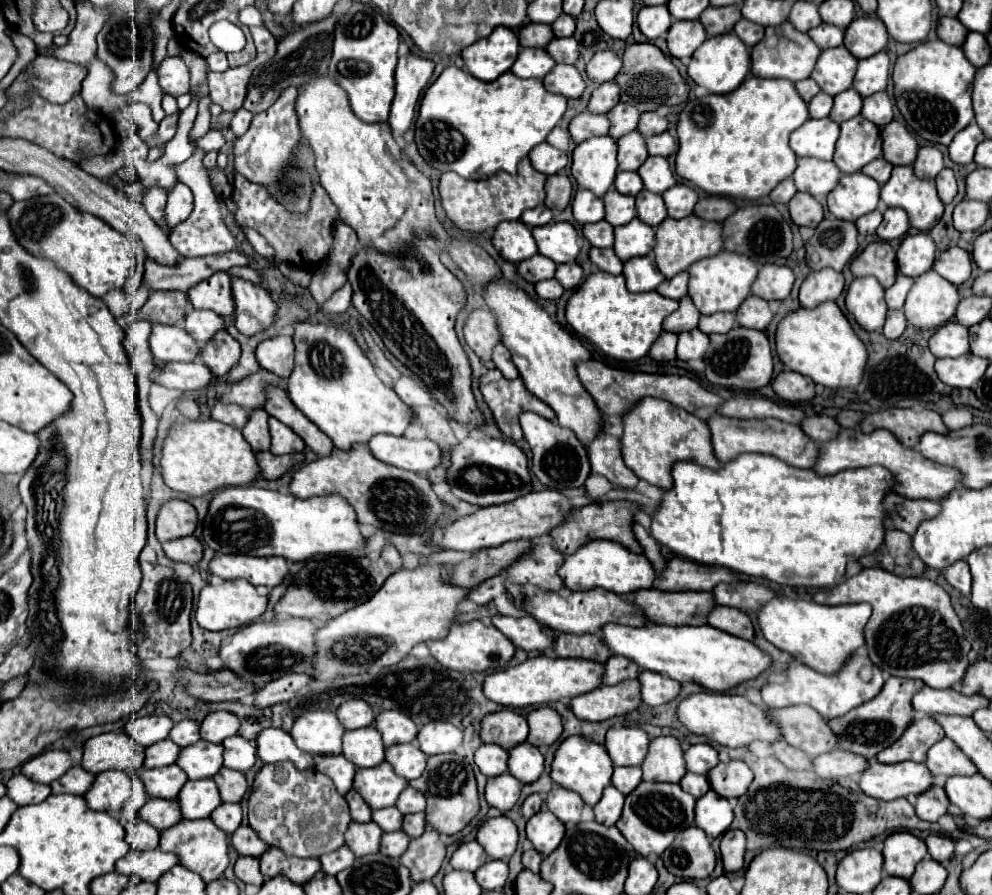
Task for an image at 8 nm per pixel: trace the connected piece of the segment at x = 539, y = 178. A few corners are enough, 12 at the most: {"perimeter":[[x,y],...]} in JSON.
{"perimeter":[[530,160],[516,176],[440,176],[446,216],[484,232],[518,220],[546,198],[546,176]]}

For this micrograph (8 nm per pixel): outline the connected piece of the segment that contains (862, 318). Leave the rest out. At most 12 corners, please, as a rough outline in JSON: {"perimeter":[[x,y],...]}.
{"perimeter":[[854,278],[846,310],[860,328],[882,330],[888,308],[880,282]]}

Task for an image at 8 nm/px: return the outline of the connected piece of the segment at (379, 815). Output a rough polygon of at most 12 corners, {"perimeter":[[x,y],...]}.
{"perimeter":[[380,808],[372,812],[372,820],[384,830],[402,828],[398,808]]}

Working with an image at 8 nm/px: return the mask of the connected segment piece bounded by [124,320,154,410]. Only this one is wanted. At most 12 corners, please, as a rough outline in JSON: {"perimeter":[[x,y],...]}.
{"perimeter":[[134,320],[124,330],[124,348],[148,410],[154,360],[148,350],[152,324]]}

